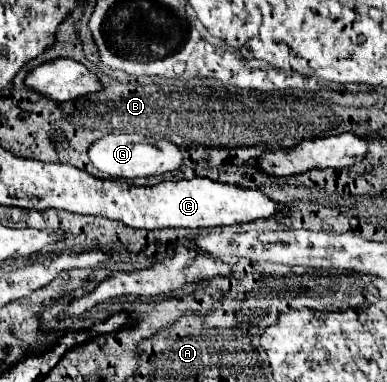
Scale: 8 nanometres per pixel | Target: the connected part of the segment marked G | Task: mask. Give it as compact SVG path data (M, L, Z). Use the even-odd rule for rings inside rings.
M110 134L104 136L102 140L96 140L88 156L92 164L106 176L110 178L120 178L120 180L130 180L138 176L152 176L152 174L164 174L170 170L178 170L184 164L182 150L168 142L168 140L156 140L148 138L144 134Z

